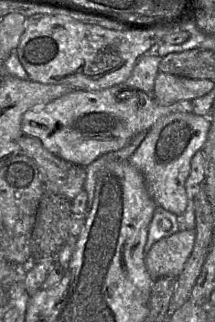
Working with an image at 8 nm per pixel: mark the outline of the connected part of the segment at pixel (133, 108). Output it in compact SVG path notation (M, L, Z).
M116 85L104 89L104 90L98 90L98 91L87 91L87 90L73 90L72 92L65 94L55 100L52 100L50 102L48 102L47 104L44 104L40 107L33 107L32 109L29 109L28 111L26 111L23 116L22 116L22 120L21 120L21 130L23 135L25 136L29 136L29 137L34 137L37 138L41 141L42 145L44 146L44 148L46 150L48 150L50 153L52 153L53 155L67 161L70 162L72 164L78 165L78 166L82 166L82 167L87 167L89 164L91 164L93 161L95 161L96 159L98 159L99 157L110 153L110 152L115 152L118 150L123 149L126 145L128 145L133 139L134 137L136 137L139 133L147 133L147 131L149 131L151 129L151 127L161 118L163 118L164 116L174 113L174 112L180 112L180 113L192 113L192 104L190 100L181 100L181 101L177 101L174 102L172 104L169 105L161 105L158 102L156 102L156 100L154 99L153 96L148 96L145 92L138 90L138 89L125 89L125 90L132 90L133 92L135 92L135 95L138 95L140 97L140 102L142 104L139 103L139 101L137 100L137 96L134 96L133 98L130 99L125 99L125 100L119 100L118 98L118 94L124 90L120 90L120 87L116 87Z

